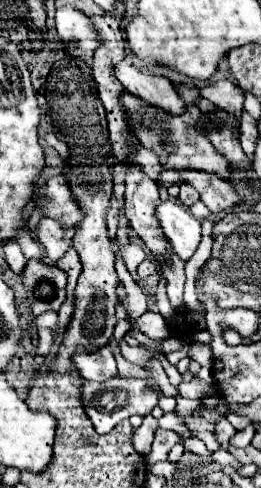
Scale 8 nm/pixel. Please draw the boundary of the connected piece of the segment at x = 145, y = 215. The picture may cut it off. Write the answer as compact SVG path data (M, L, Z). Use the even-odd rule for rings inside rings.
M122 163L124 173L124 213L132 225L132 229L142 237L146 247L150 249L150 259L160 263L166 255L170 243L164 239L162 229L154 217L154 207L158 199L158 185L136 163Z

